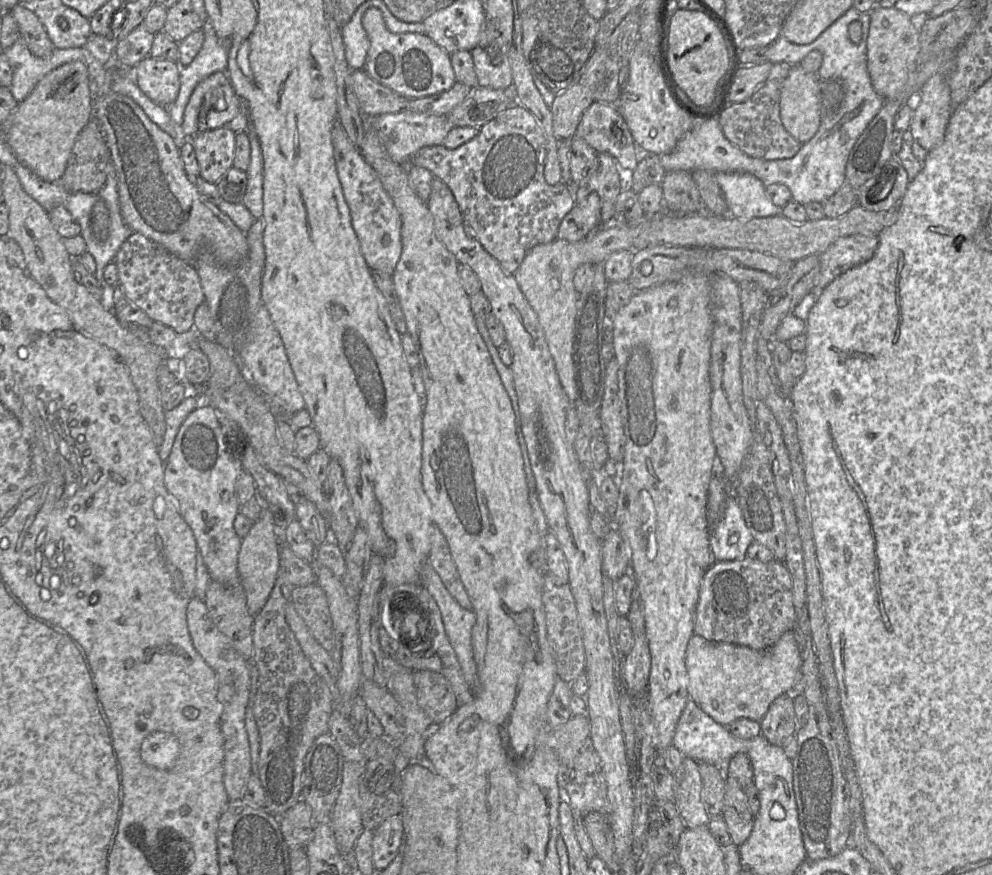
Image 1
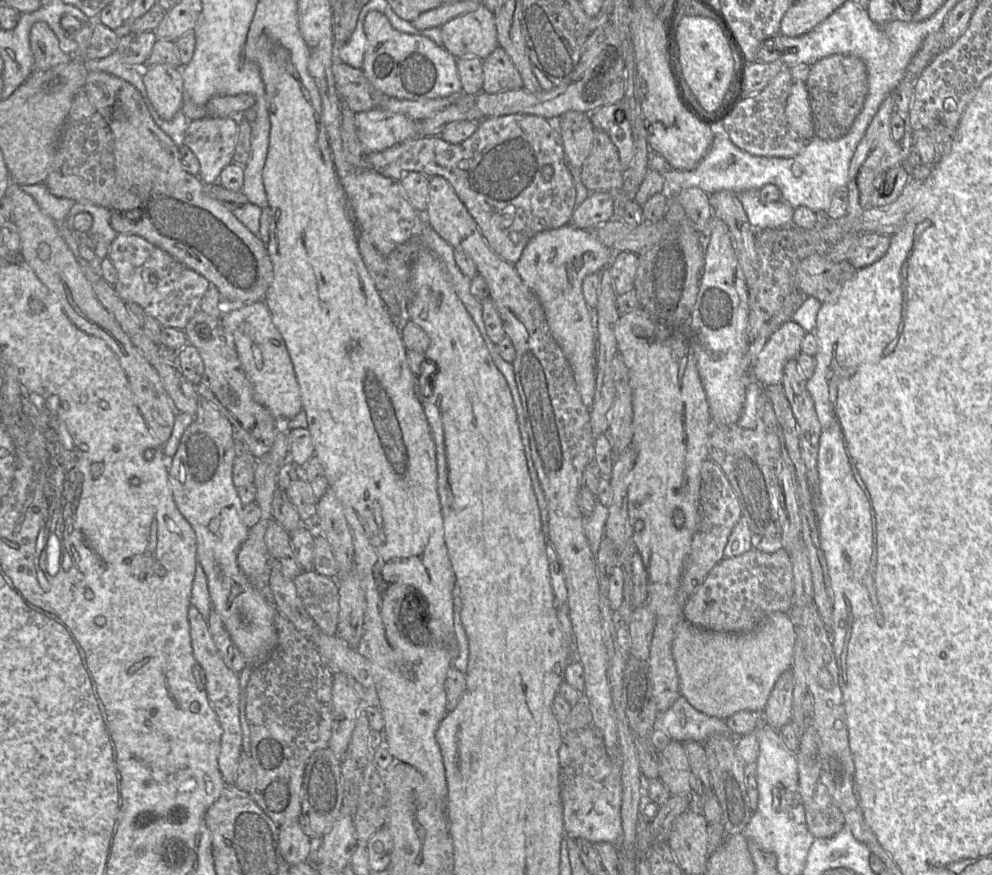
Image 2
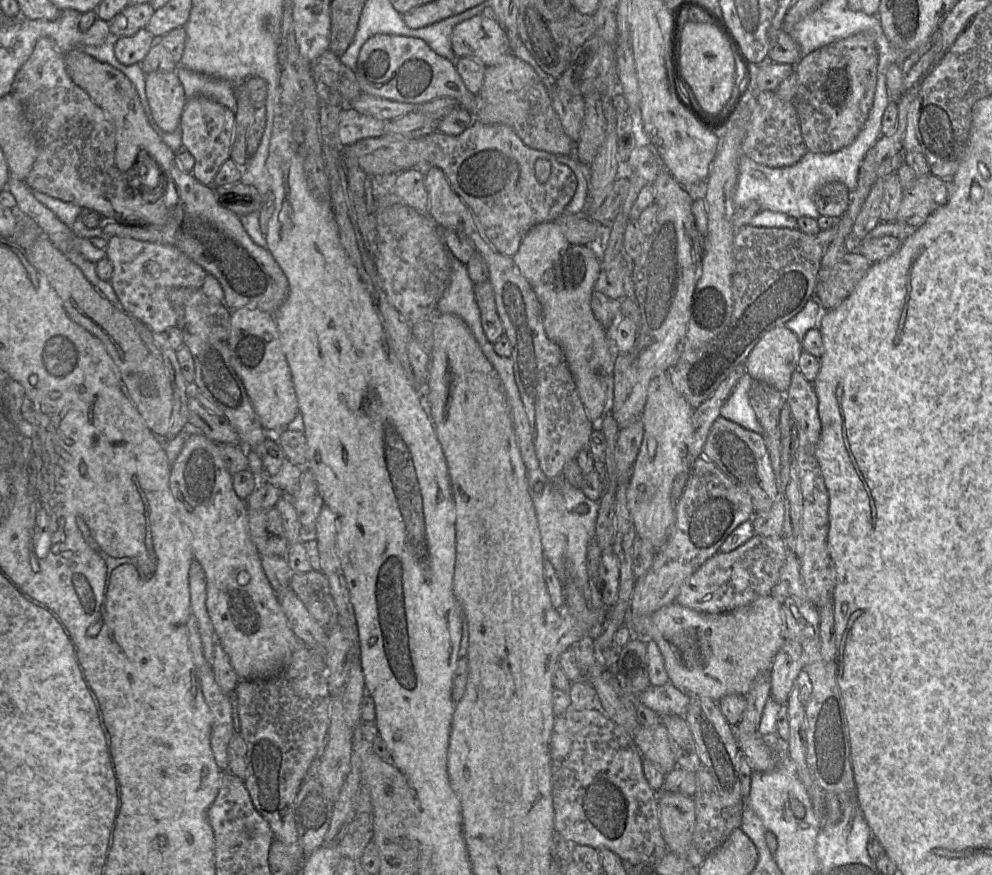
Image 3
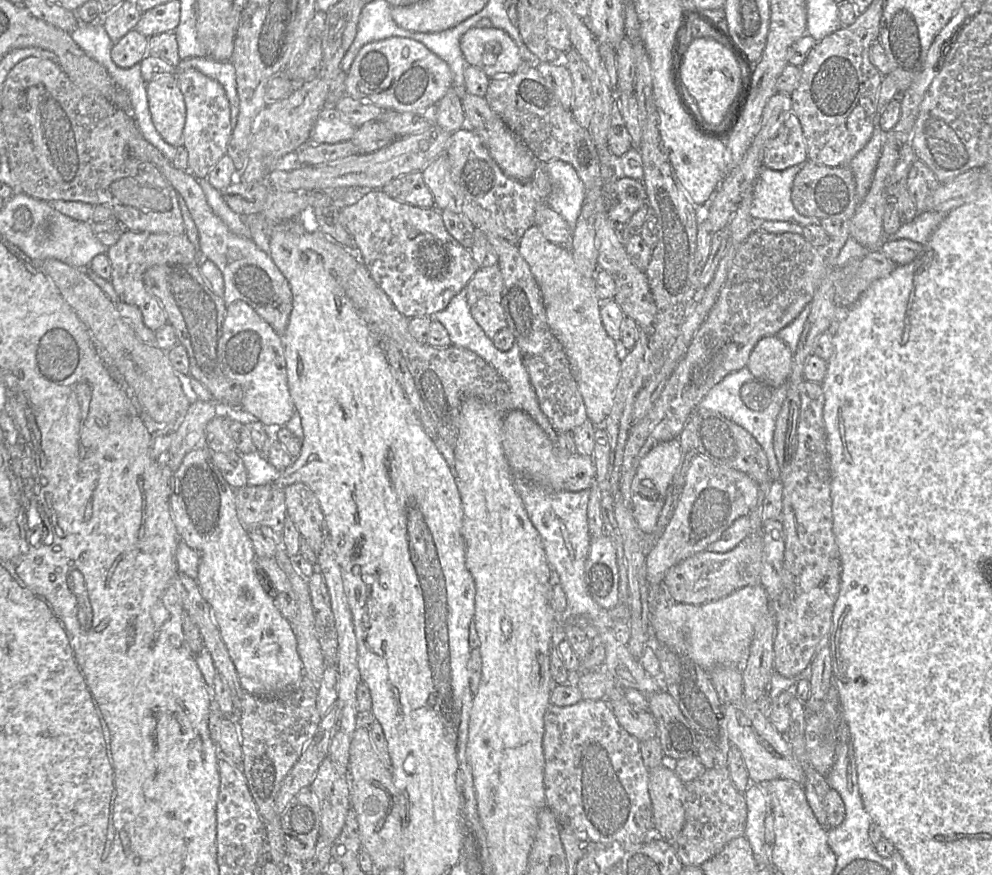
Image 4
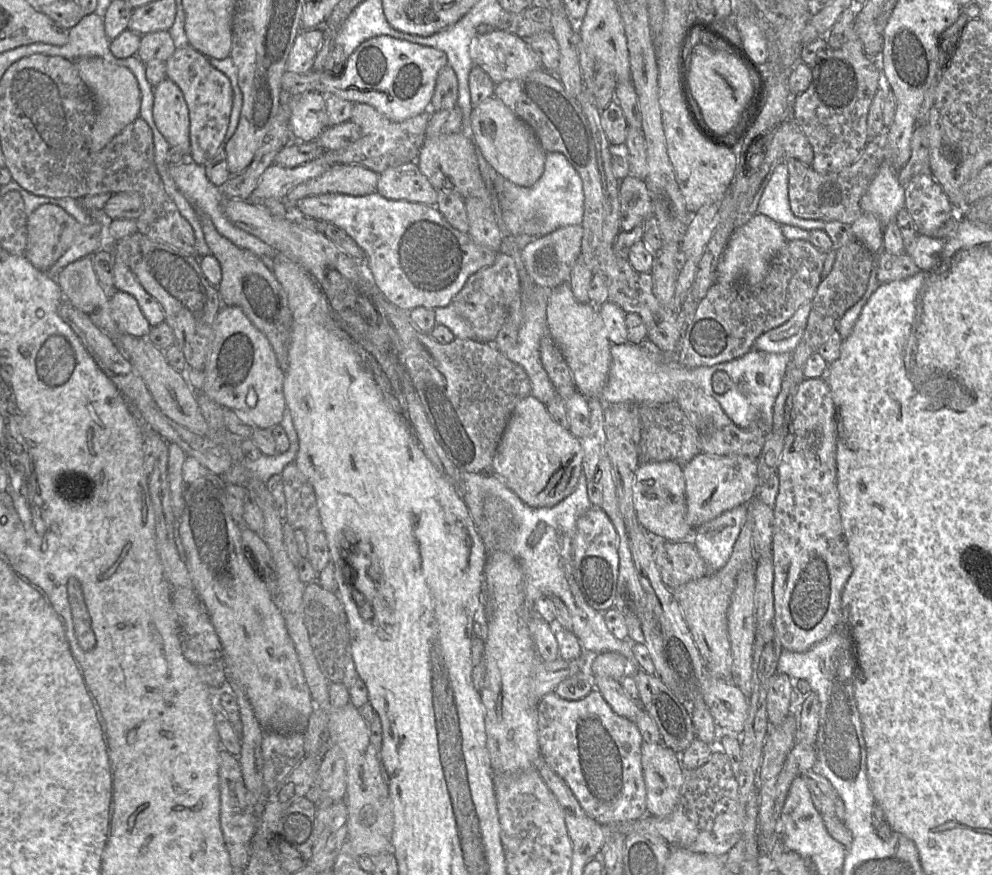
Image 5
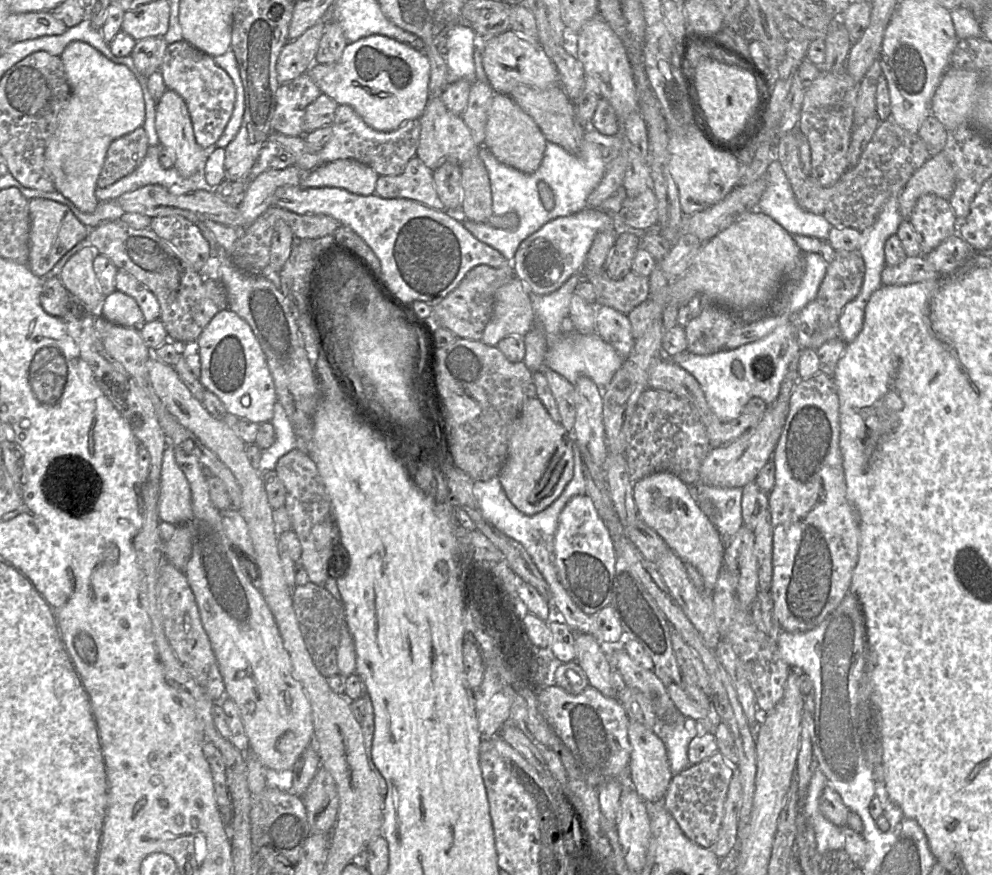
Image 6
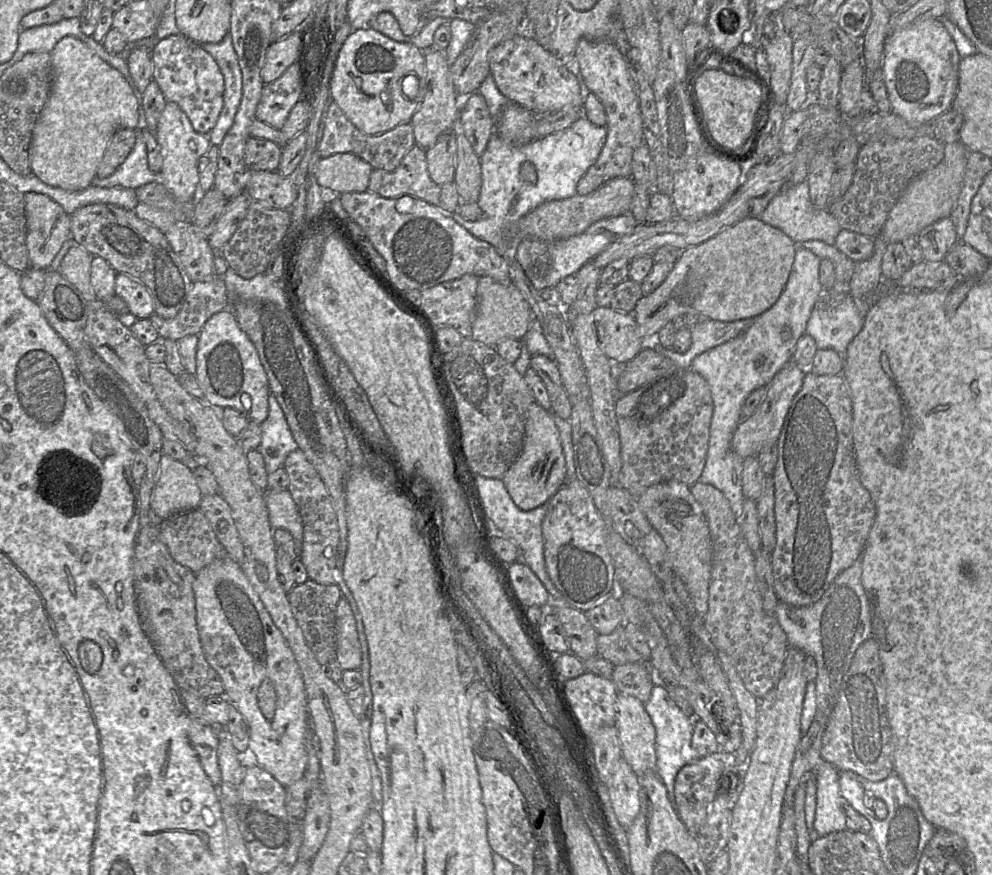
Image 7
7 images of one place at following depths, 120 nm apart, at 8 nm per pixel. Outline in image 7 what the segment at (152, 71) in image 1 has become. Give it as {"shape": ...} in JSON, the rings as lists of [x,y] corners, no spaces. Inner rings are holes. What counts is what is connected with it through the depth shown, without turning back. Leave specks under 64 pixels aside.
{"shape":[[[168,101],[154,133],[163,157],[161,183],[181,202],[195,202],[200,193],[199,173],[201,158],[210,147],[208,135],[194,130],[185,112],[175,102]]]}

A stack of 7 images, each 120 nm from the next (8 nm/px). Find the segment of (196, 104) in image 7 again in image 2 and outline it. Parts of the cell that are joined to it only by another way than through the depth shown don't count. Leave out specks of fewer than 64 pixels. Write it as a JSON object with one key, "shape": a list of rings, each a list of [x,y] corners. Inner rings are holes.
{"shape":[[[209,117],[189,121],[186,145],[200,164],[198,178],[210,186],[218,182],[222,170],[233,162],[237,122],[232,117]]]}

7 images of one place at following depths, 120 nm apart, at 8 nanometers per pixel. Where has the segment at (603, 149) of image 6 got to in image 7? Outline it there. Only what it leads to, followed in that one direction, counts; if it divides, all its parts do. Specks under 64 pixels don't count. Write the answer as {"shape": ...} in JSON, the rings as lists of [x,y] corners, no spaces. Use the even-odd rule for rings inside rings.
{"shape":[[[584,115],[570,127],[522,146],[511,145],[493,132],[480,157],[482,185],[477,204],[483,211],[482,216],[471,221],[455,212],[452,218],[476,238],[511,255],[516,244],[504,240],[504,227],[544,202],[575,196],[579,180],[596,162],[606,136],[606,126],[597,126]]]}

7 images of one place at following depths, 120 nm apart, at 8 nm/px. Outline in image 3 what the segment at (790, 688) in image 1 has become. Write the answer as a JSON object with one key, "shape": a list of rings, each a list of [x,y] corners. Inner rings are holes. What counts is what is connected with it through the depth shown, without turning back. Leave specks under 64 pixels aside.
{"shape":[[[771,595],[717,614],[698,612],[676,602],[649,615],[635,615],[629,610],[624,626],[628,626],[635,636],[653,640],[657,644],[669,681],[676,688],[689,695],[708,697],[717,702],[729,694],[746,695],[760,676],[769,673],[773,659],[786,639],[781,607]]]}

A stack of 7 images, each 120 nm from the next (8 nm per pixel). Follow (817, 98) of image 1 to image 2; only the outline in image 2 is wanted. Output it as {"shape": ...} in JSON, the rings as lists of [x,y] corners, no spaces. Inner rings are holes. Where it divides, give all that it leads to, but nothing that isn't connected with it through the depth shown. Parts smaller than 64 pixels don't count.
{"shape":[[[793,81],[787,98],[785,116],[791,128],[805,141],[814,135],[812,112],[805,82]]]}

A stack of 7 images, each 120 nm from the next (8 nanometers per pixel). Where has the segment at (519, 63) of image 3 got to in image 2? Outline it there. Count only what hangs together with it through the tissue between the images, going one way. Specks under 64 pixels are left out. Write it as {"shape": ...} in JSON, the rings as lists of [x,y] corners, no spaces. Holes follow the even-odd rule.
{"shape":[[[498,46],[488,57],[482,60],[482,66],[483,92],[498,93],[523,89],[520,73],[501,46]]]}

